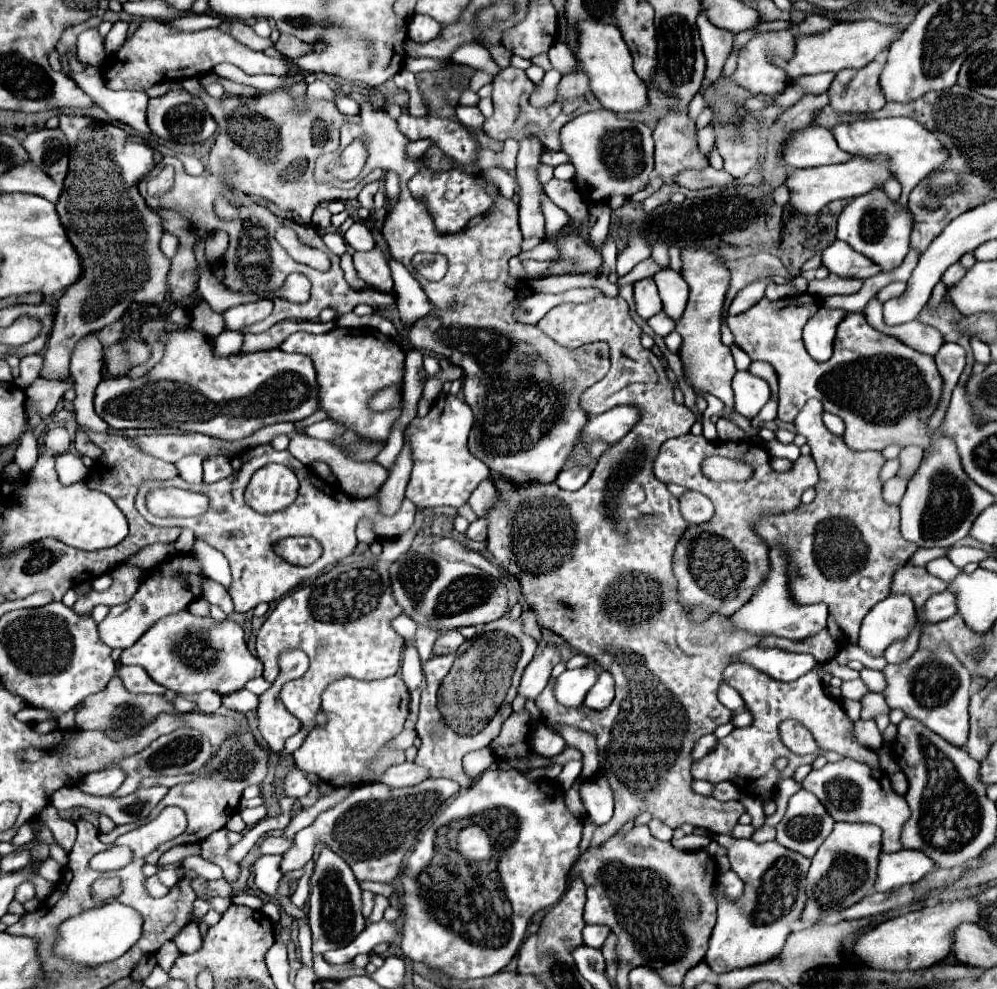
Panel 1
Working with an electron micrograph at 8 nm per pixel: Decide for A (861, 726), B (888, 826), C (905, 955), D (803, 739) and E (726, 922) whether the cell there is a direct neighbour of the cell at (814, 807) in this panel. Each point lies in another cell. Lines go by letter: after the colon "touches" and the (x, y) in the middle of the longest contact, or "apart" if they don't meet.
A: apart
B: touches (821, 803)
C: apart
D: apart
E: touches (792, 849)

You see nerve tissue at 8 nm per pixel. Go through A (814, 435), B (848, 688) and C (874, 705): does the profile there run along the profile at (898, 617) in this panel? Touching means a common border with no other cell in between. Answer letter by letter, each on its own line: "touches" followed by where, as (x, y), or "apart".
A: touches (865, 616)
B: apart
C: apart

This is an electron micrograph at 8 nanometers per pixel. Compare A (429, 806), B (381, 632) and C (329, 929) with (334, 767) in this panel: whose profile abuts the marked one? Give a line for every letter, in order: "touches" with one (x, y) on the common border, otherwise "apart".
A: touches (367, 783)
B: touches (354, 678)
C: apart

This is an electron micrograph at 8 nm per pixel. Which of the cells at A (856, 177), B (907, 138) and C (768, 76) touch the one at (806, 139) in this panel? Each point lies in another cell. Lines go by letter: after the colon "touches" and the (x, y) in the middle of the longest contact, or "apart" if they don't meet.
A: touches (821, 165)
B: touches (839, 146)
C: apart

